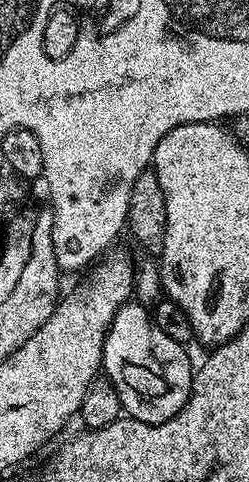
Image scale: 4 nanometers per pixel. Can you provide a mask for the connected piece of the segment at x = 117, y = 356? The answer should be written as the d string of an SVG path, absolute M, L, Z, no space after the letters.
M130 301L117 310L113 324L109 326L109 333L105 336L103 371L115 385L124 414L128 418L144 423L166 423L183 410L185 402L189 400L189 392L193 389L195 374L195 363L189 360L185 350L182 344L171 341L171 337L167 337L167 333L163 333L163 329L153 323L152 314L142 304Z

